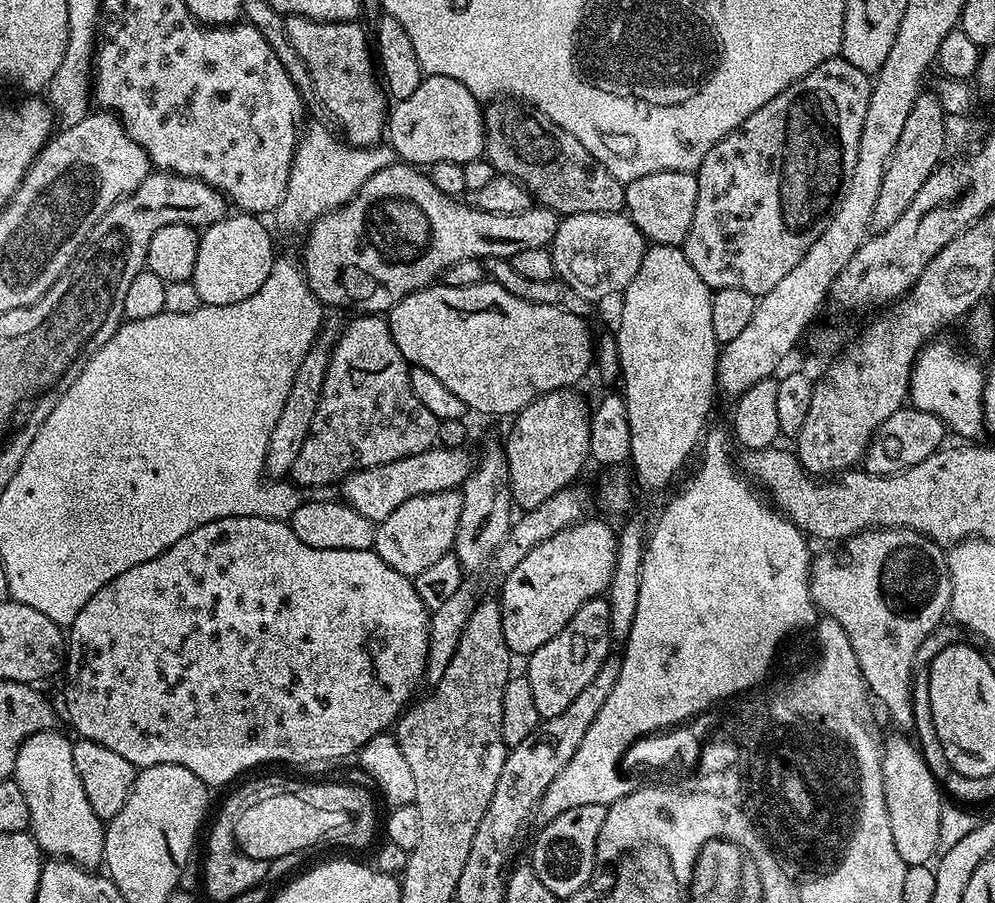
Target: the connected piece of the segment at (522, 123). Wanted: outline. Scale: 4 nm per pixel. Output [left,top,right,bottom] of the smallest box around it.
[484,98,625,217]

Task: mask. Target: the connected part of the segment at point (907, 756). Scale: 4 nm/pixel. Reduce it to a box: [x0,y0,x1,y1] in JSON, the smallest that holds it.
[882,735,945,864]

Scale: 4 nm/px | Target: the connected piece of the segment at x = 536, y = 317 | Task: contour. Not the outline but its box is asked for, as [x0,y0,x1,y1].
[386,282,594,417]

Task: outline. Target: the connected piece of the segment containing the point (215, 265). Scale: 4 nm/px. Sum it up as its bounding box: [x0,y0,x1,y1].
[191,214,278,306]

